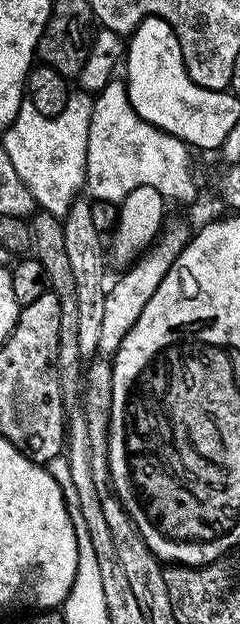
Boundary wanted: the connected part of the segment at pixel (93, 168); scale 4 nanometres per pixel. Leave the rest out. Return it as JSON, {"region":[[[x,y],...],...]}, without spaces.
{"region":[[[112,79],[96,96],[86,143],[86,190],[93,199],[122,202],[136,187],[157,189],[165,199],[191,203],[197,197],[190,148],[149,125],[132,107],[126,84]]]}

